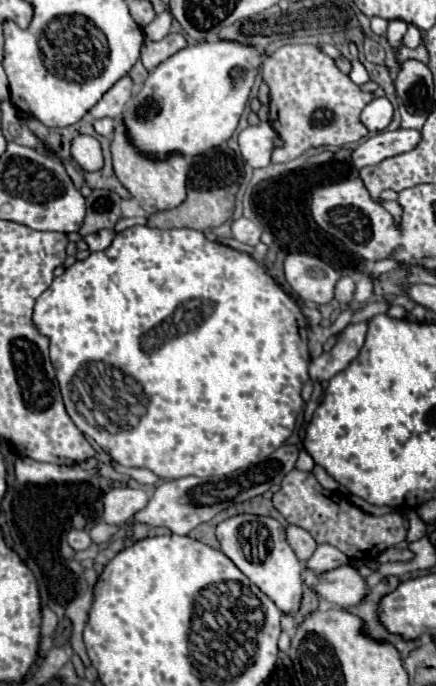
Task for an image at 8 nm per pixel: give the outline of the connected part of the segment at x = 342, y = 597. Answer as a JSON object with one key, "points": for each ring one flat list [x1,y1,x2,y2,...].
{"points":[[348,564,328,570,328,572,322,572,322,574,316,574,310,568,306,568,304,582,322,600,328,600,342,608,356,606,368,592,364,578,356,572,356,568,352,568]]}

